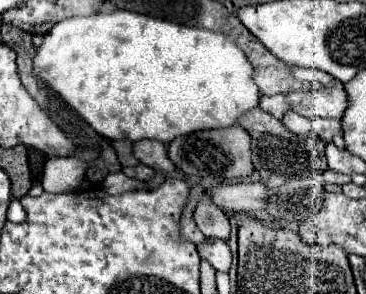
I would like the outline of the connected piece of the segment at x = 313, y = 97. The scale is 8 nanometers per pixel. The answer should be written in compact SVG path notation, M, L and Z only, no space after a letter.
M316 72L316 80L322 84L320 90L310 92L290 92L286 94L286 100L294 112L306 118L340 118L344 114L344 108L348 104L344 84L324 72Z

